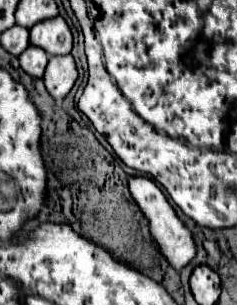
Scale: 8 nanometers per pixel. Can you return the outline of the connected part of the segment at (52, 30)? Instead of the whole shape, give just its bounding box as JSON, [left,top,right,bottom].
[30,16,72,56]

